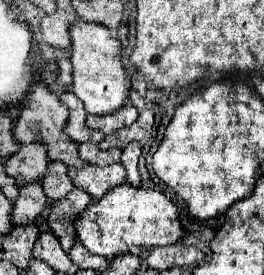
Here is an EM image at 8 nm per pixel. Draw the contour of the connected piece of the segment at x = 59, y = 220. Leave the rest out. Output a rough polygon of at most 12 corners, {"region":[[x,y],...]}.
{"region":[[74,188],[50,204],[48,226],[66,254],[76,242],[74,220],[92,198]]}

